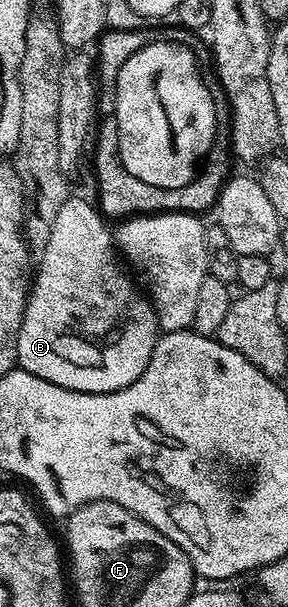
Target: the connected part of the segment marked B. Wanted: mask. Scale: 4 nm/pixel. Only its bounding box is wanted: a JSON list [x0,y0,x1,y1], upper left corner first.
[16,195,161,393]

